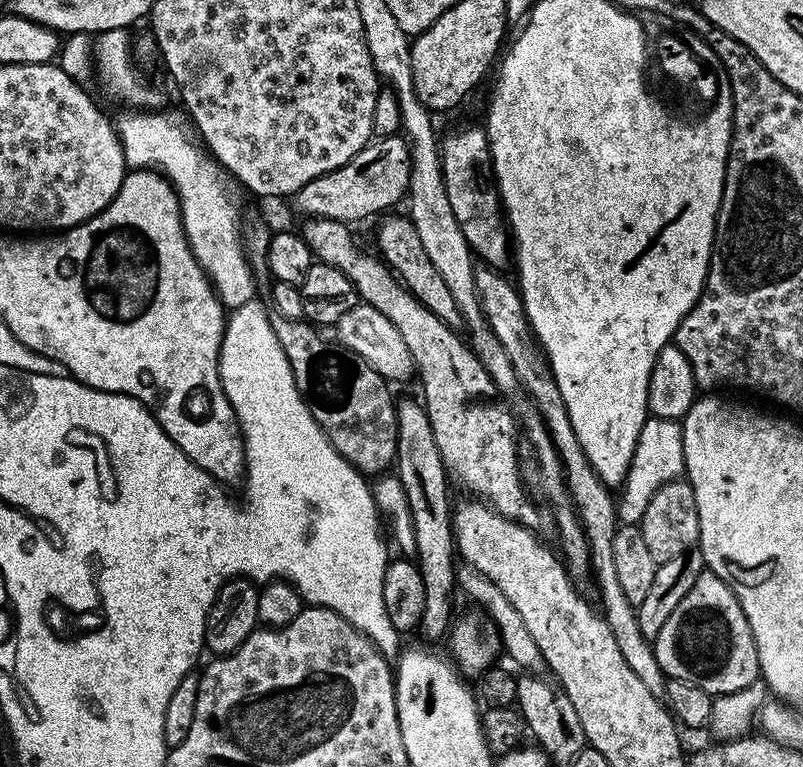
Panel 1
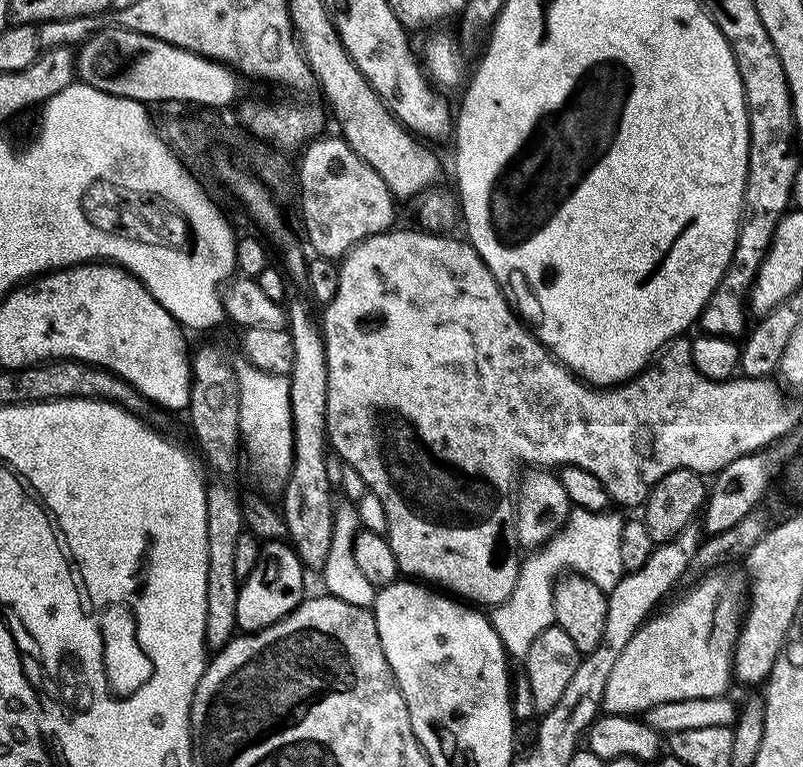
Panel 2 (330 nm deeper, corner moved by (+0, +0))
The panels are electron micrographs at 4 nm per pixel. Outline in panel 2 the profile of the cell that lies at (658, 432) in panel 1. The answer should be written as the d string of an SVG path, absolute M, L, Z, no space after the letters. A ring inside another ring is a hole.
M573 507L568 513L568 521L560 529L558 535L552 537L547 545L533 551L532 556L523 561L520 573L514 582L514 590L510 598L495 605L491 609L490 619L494 626L494 634L502 642L504 651L513 661L522 662L527 658L530 646L534 646L534 638L542 634L542 630L553 627L556 615L552 605L554 581L565 573L585 576L594 586L606 593L612 592L614 586L624 577L622 566L622 526L625 517L613 510L591 512Z

